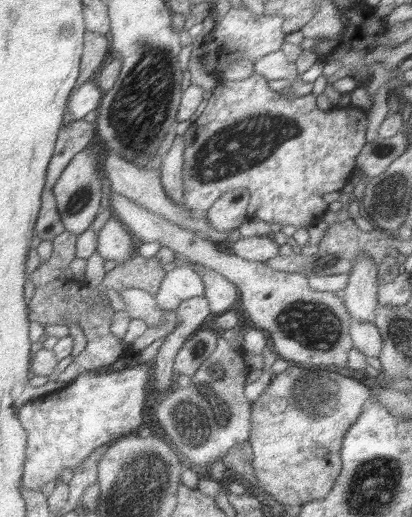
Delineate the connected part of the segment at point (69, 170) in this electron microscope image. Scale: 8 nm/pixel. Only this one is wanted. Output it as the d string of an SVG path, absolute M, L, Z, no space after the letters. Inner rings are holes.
M87 145L83 151L79 151L77 155L73 155L73 159L69 161L69 165L63 169L63 173L59 175L59 179L55 181L53 187L53 197L57 203L57 211L61 217L61 223L65 227L65 231L73 233L75 237L79 237L83 231L87 231L91 227L91 223L95 221L95 217L101 213L101 153L97 155L97 147L95 145Z

